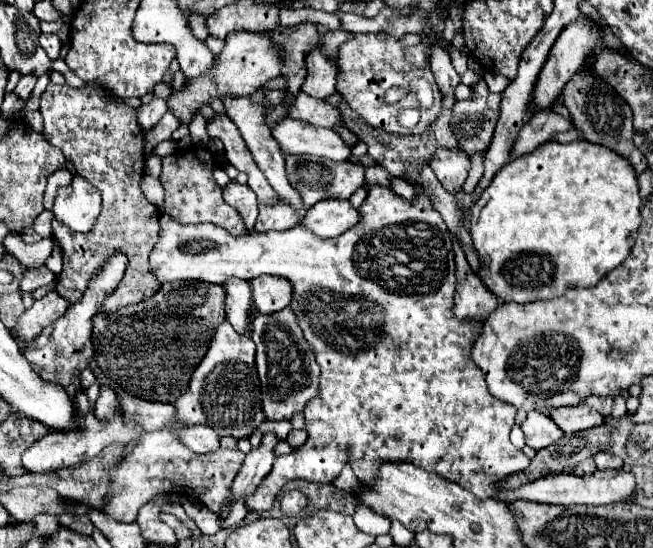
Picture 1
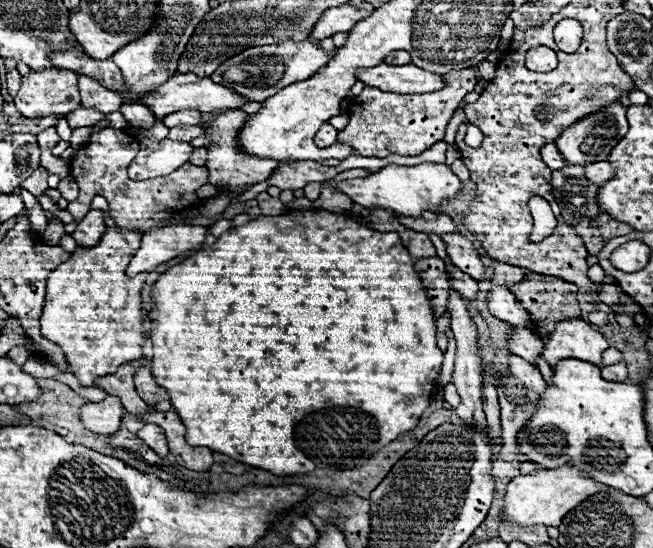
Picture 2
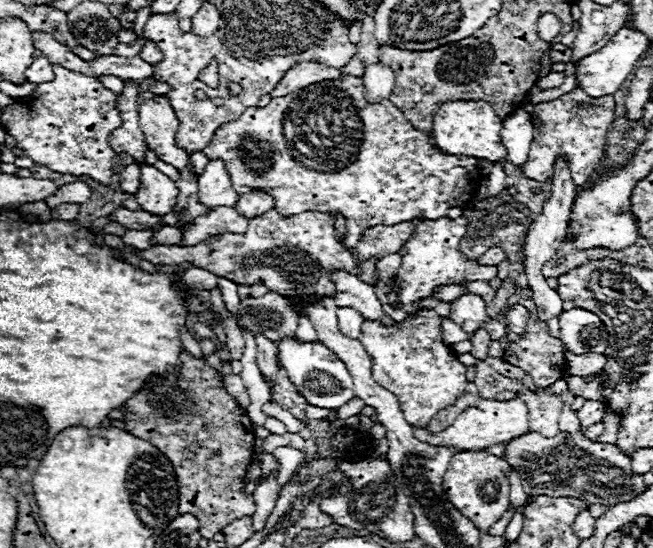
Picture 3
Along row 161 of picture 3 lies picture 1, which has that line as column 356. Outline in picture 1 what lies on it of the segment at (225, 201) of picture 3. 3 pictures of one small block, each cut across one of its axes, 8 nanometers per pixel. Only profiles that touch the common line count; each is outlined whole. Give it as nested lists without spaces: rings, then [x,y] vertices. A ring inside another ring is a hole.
[[[328,198],[310,206],[300,224],[318,238],[332,238],[346,232],[354,222],[358,222],[358,210],[348,200]]]

